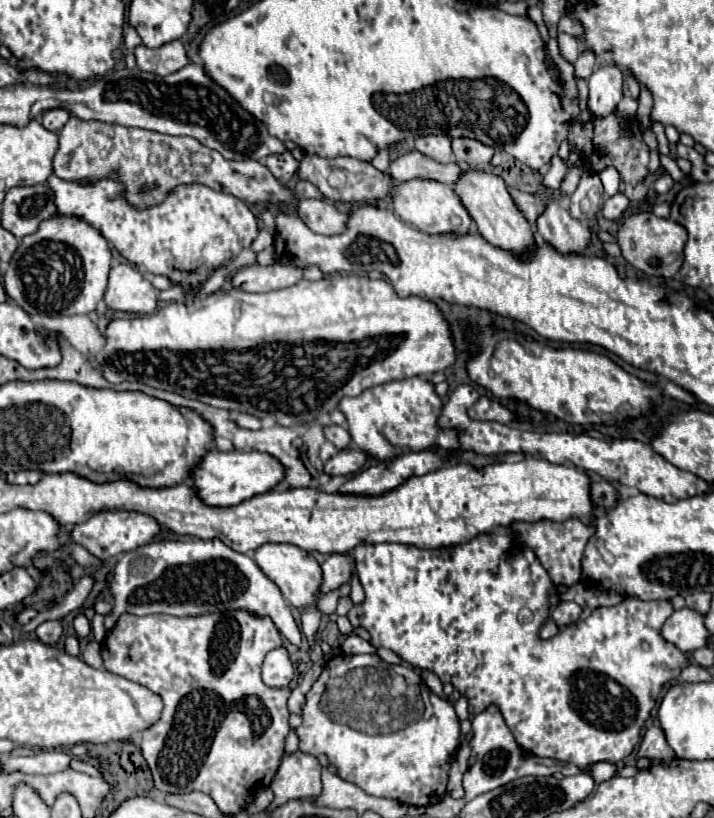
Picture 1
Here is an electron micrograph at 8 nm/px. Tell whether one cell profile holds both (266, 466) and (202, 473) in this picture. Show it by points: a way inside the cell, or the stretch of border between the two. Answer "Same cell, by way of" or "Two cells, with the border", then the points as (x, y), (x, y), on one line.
Same cell, by way of (260, 459), (222, 486)

